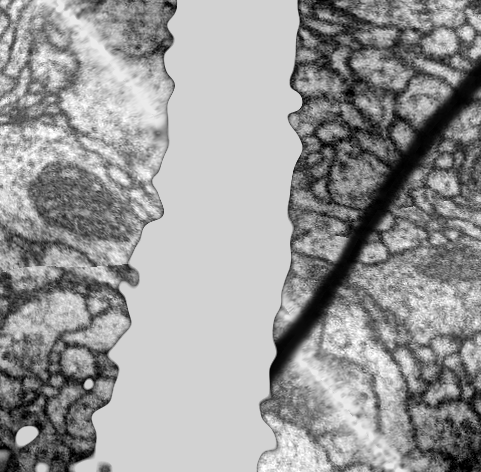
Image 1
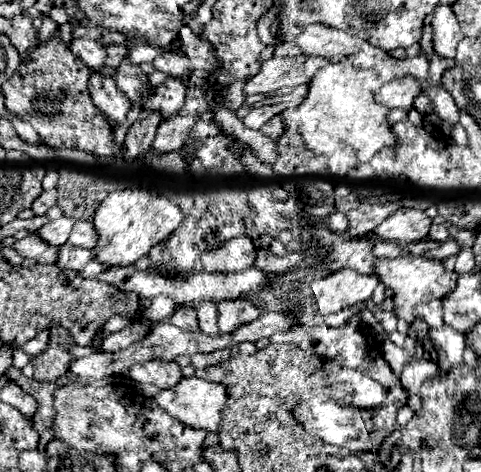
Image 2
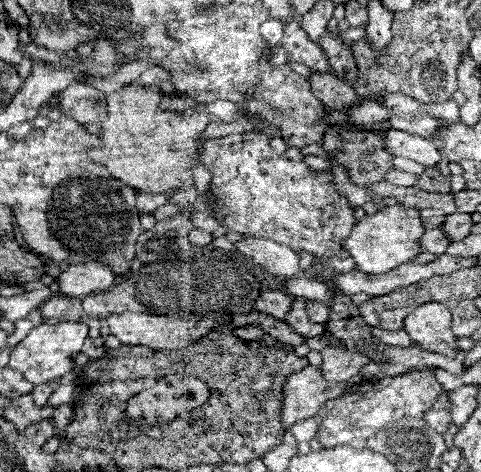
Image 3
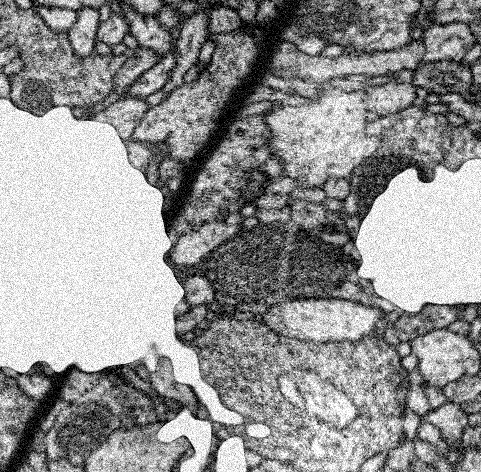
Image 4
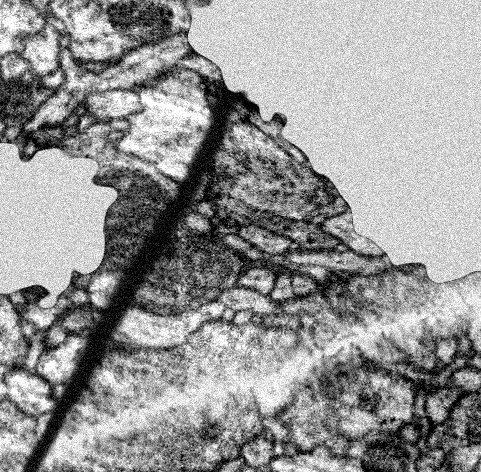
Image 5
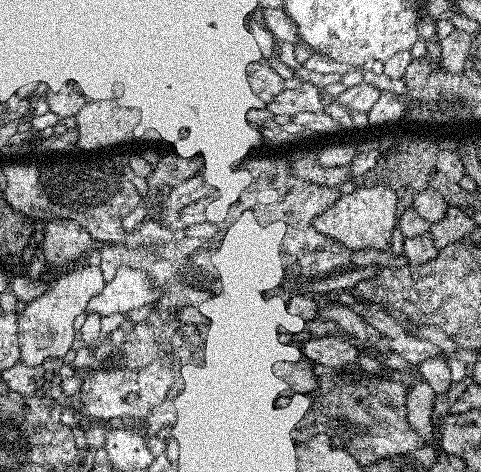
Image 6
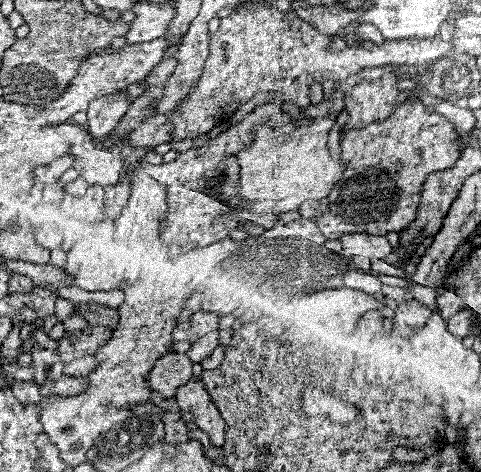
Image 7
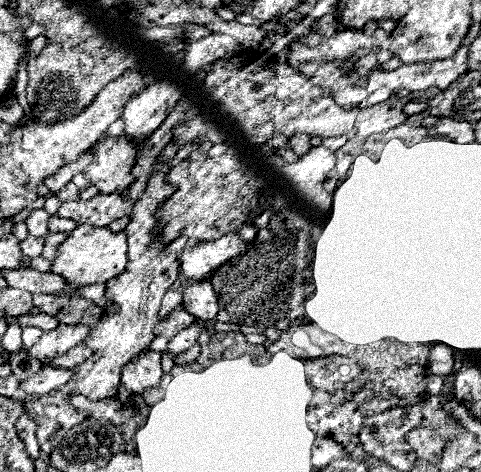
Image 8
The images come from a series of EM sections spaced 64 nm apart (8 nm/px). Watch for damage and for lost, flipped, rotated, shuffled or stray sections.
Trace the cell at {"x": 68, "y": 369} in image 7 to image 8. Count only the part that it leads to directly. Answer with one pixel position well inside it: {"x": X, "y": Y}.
{"x": 74, "y": 356}

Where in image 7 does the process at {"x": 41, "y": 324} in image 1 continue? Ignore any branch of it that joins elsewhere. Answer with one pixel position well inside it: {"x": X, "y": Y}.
{"x": 440, "y": 355}

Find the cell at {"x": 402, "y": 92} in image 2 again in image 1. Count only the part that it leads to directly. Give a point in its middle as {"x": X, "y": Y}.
{"x": 50, "y": 66}

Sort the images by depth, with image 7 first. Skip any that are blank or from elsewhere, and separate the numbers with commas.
7, 8, 4, 3, 5, 2, 6, 1

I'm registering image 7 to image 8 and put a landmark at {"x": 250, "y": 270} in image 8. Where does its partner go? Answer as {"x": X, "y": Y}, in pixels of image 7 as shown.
{"x": 253, "y": 260}

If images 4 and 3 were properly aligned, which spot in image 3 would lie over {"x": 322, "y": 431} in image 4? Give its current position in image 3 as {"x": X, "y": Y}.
{"x": 171, "y": 425}

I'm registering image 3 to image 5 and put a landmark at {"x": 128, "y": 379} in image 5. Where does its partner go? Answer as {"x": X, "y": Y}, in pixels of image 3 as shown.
{"x": 134, "y": 374}

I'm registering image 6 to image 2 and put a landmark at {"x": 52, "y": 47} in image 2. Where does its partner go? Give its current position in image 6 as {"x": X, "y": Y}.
{"x": 430, "y": 52}

